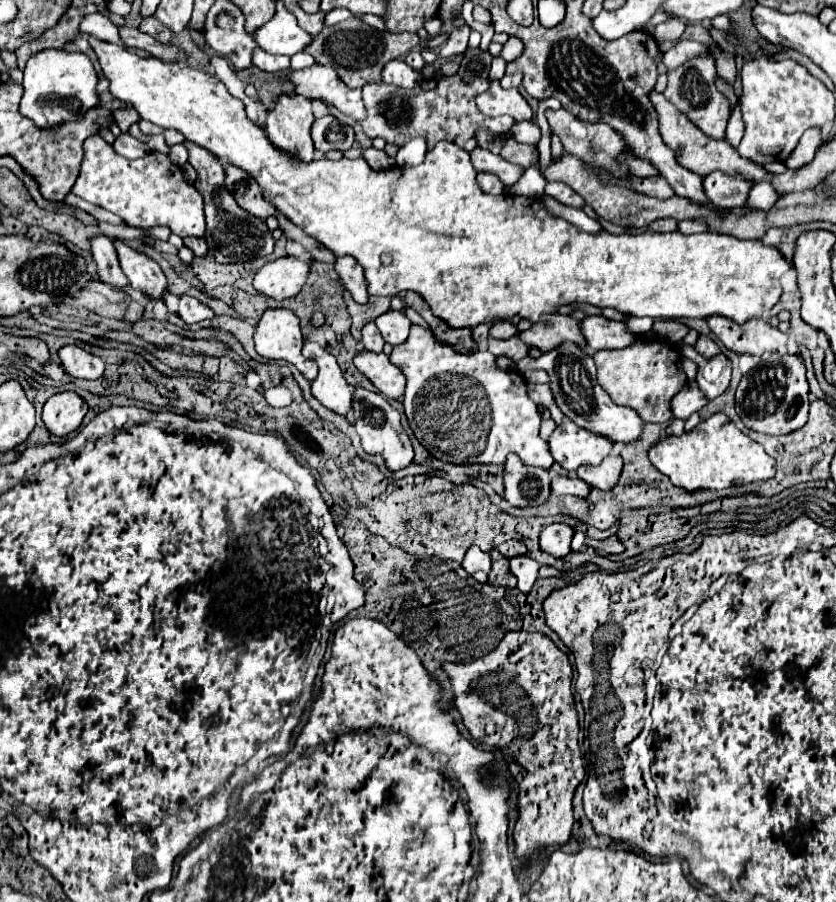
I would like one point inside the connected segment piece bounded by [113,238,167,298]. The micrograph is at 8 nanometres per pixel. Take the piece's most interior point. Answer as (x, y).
(144, 274)

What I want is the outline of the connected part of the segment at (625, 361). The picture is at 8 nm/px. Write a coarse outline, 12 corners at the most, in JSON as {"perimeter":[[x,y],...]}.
{"perimeter":[[673,344],[599,350],[599,384],[645,422],[669,422],[687,382]]}

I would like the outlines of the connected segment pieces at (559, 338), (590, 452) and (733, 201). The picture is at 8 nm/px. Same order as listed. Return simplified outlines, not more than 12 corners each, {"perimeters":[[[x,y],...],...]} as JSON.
{"perimeters":[[[543,314],[517,336],[543,352],[565,340],[585,346],[573,316]],[[563,418],[549,450],[565,470],[599,464],[613,442]],[[711,172],[703,192],[717,208],[741,208],[751,182]]]}

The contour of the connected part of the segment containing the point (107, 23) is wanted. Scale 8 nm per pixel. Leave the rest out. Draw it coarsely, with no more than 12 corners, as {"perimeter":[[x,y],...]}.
{"perimeter":[[103,14],[83,16],[79,30],[123,46],[117,26]]}

